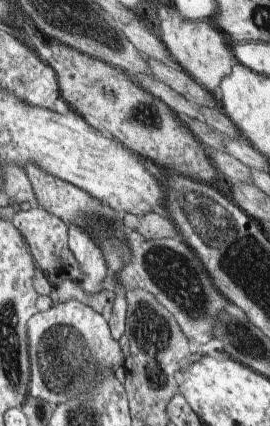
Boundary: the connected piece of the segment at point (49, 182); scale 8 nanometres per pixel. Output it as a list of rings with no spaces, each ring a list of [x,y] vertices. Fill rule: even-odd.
[[[27,163],[25,169],[39,206],[45,211],[49,211],[51,215],[57,215],[61,221],[67,224],[67,227],[69,224],[77,225],[83,231],[89,231],[89,237],[97,243],[97,247],[101,247],[101,253],[105,255],[105,263],[108,267],[107,277],[112,274],[117,279],[119,271],[124,269],[125,263],[129,263],[129,259],[131,259],[131,251],[129,251],[129,245],[127,245],[127,235],[130,231],[123,223],[124,214],[91,197],[76,185],[63,181],[55,175],[45,173],[41,167],[37,167],[37,163]]]

